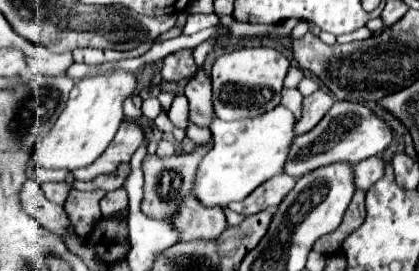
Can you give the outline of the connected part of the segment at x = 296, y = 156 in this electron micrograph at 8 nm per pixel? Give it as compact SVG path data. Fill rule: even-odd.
M337 101L315 129L295 139L285 173L293 177L301 177L303 173L309 173L311 169L317 169L335 161L359 163L371 155L383 153L389 147L391 139L393 139L393 131L389 123L381 119L379 115L375 115L369 107L359 105L359 103Z

